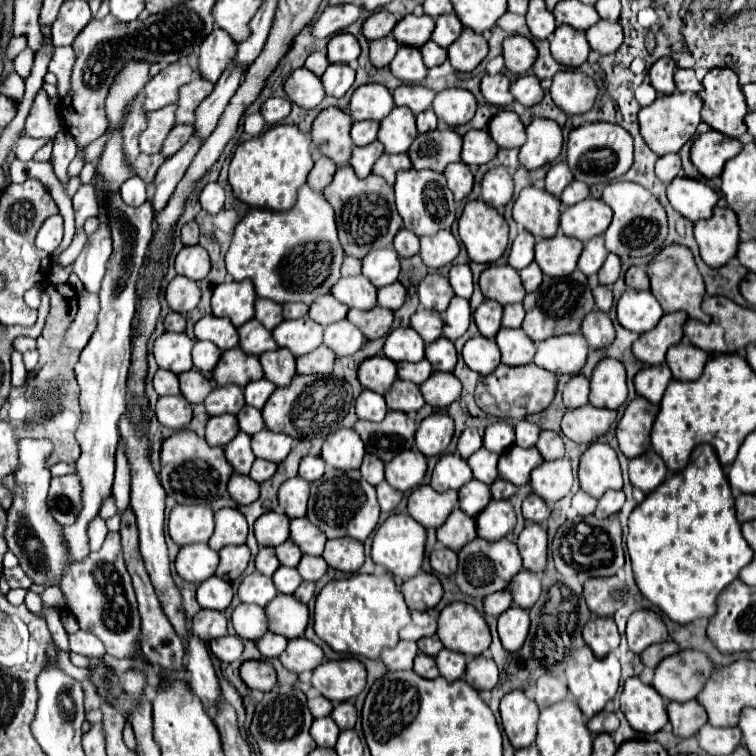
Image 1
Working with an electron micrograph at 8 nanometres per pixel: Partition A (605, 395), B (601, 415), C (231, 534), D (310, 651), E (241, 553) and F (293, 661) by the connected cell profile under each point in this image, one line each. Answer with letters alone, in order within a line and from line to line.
A
B
C
D F
E

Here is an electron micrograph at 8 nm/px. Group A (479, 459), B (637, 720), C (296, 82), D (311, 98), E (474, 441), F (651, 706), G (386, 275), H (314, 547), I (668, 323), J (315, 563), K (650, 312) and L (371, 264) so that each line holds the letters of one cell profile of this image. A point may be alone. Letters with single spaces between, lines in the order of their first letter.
A
B F
C D
E
G L
H
I
J
K

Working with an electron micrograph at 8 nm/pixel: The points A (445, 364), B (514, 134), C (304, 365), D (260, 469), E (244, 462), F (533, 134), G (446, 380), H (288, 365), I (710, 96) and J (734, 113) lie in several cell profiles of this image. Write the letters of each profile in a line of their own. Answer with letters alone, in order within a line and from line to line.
A
B
C
D
E
F
G
H
I J

